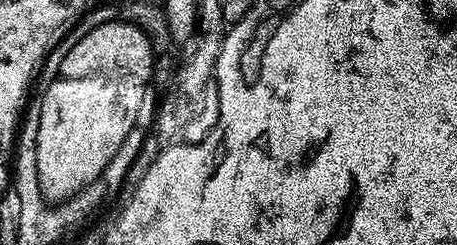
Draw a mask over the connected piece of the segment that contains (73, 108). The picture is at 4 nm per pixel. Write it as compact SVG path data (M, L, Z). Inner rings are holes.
M120 21L101 23L78 40L38 102L40 116L36 137L36 172L39 174L39 188L49 203L59 204L73 197L105 172L108 160L112 160L120 144L124 144L124 136L132 132L145 89L152 85L150 77L154 74L155 43L133 21Z

